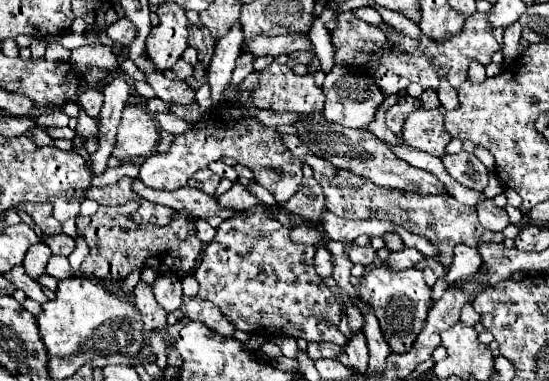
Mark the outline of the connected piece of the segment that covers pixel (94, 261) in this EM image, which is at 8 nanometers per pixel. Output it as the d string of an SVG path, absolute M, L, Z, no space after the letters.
M131 200L117 206L99 206L95 216L77 216L77 236L89 244L89 254L81 264L81 274L99 280L123 280L133 270L153 268L159 274L169 272L193 272L197 258L203 250L203 242L197 238L195 220L187 212L175 212L167 226L135 224L131 220L139 202Z

